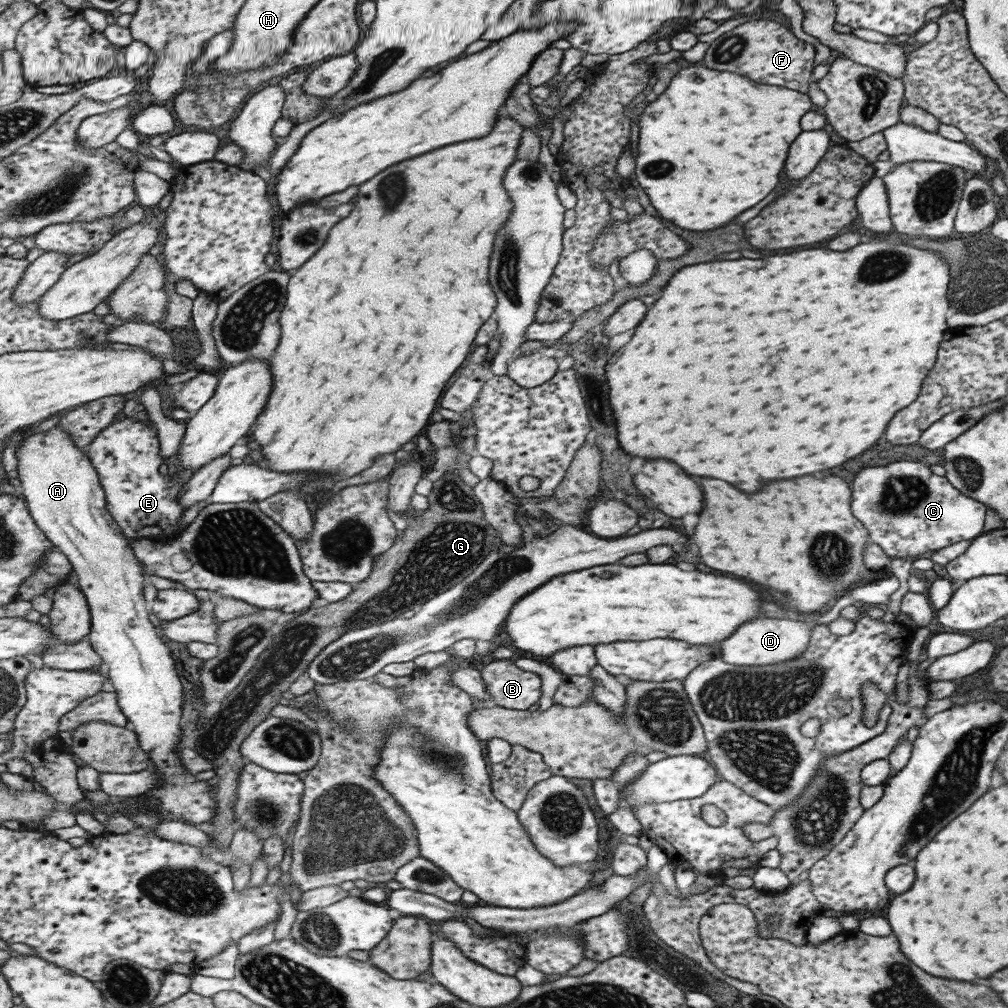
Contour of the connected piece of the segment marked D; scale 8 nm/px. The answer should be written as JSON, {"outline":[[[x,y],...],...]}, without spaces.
{"outline":[[[769,617],[754,618],[739,627],[739,630],[717,644],[720,658],[723,662],[733,666],[765,666],[777,664],[784,660],[796,658],[805,652],[811,634],[813,622],[806,624],[804,621],[789,619],[776,619]]]}

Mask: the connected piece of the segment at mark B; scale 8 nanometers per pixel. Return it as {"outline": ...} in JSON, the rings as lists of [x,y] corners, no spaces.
{"outline":[[[513,658],[493,660],[482,668],[492,705],[502,711],[527,710],[538,704],[540,678],[520,669]]]}

